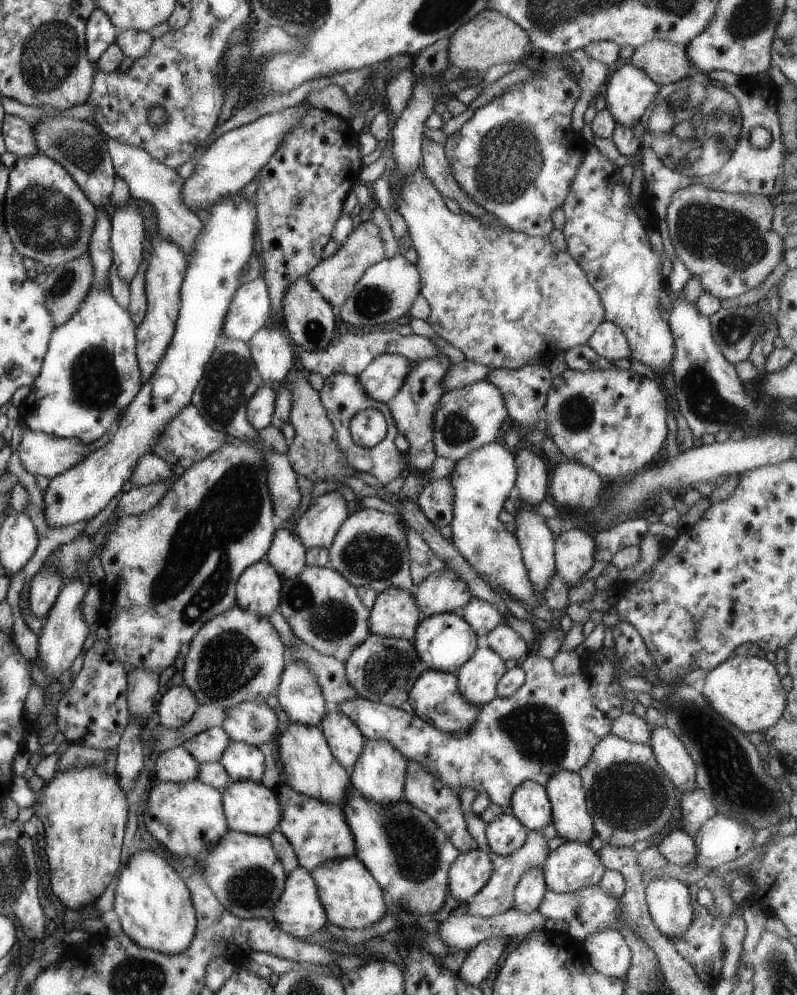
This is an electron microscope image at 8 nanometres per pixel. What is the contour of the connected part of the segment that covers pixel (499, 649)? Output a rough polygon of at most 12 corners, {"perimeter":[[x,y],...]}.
{"perimeter":[[510,625],[487,634],[488,646],[505,662],[519,661],[534,646]]}

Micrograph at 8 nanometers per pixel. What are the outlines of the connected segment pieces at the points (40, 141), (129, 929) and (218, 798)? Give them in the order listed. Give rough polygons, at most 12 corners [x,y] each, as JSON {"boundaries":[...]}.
{"boundaries":[[[48,115],[39,152],[61,164],[96,208],[117,176],[108,136],[92,122]],[[127,858],[111,916],[136,944],[184,952],[197,931],[181,874]],[[160,782],[145,823],[164,849],[199,862],[229,830],[222,792]]]}

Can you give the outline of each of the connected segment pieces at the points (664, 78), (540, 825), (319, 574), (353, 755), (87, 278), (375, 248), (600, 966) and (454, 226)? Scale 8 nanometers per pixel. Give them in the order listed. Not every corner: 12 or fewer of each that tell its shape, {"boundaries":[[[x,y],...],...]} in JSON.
{"boundaries":[[[652,39],[629,61],[664,86],[699,73],[684,45]],[[525,780],[512,793],[513,815],[529,830],[552,821],[546,789]],[[328,566],[281,588],[302,642],[345,663],[371,633],[357,588]],[[347,714],[320,727],[336,760],[352,769],[366,739]],[[89,251],[55,266],[44,283],[55,326],[79,310],[91,289]],[[372,219],[306,276],[334,307],[385,257]],[[618,929],[583,940],[590,964],[624,978],[631,948]],[[392,168],[426,321],[517,369],[587,344],[605,308],[548,237],[452,213]]]}

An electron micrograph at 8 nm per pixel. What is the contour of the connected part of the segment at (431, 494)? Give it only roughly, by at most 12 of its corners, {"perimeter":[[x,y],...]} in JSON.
{"perimeter":[[434,480],[418,505],[438,530],[453,519],[453,490]]}

